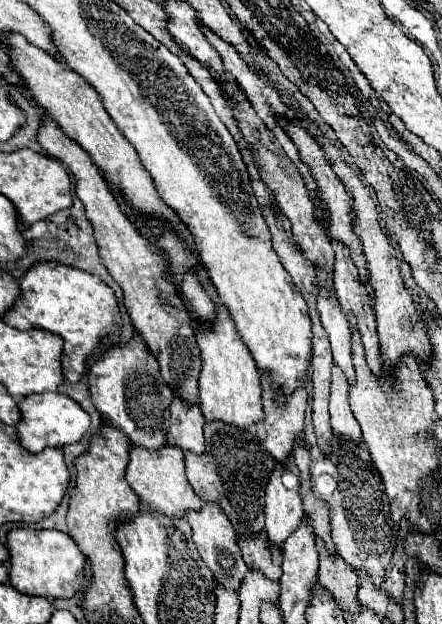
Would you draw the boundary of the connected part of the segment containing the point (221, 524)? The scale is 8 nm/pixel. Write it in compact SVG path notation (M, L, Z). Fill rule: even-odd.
M204 504L198 512L188 512L186 518L188 518L190 526L192 526L192 540L194 540L196 548L198 548L204 564L212 570L214 580L220 586L238 592L240 584L242 584L242 578L248 574L248 566L242 560L242 554L240 554L238 542L236 542L236 530L228 522L226 514L216 504Z

